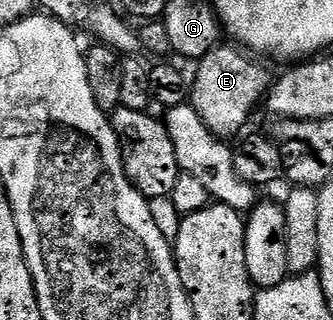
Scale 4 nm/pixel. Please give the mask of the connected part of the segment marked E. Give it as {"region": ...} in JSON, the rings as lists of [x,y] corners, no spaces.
{"region":[[[229,46],[214,47],[212,53],[197,60],[198,72],[193,72],[192,75],[189,101],[200,119],[208,125],[208,129],[219,139],[227,141],[233,140],[233,135],[241,136],[247,130],[245,127],[250,114],[260,107],[272,86],[272,74],[262,64],[265,62],[261,58],[255,57],[241,46]]]}

